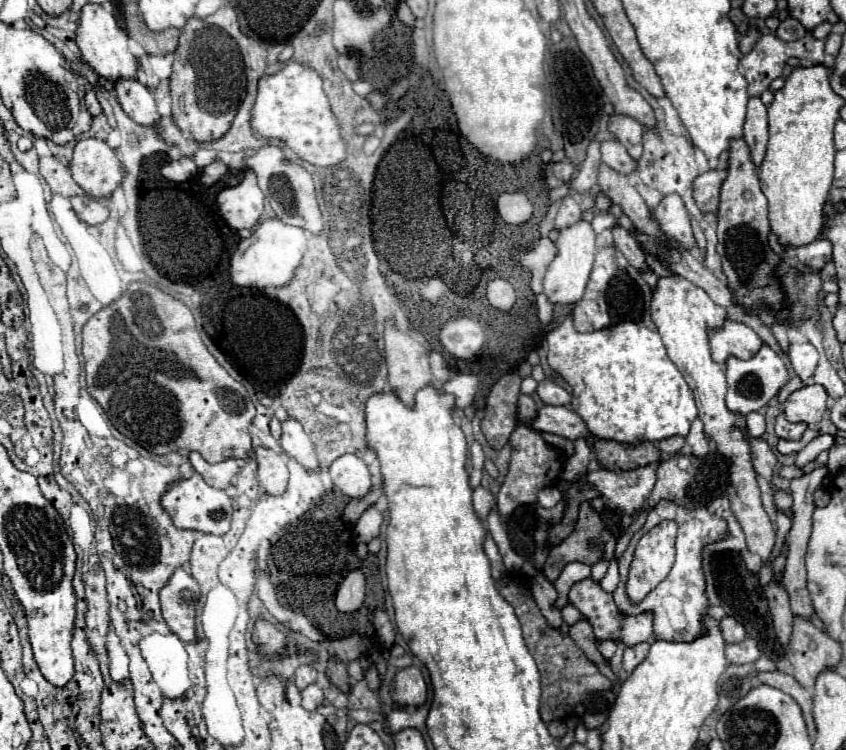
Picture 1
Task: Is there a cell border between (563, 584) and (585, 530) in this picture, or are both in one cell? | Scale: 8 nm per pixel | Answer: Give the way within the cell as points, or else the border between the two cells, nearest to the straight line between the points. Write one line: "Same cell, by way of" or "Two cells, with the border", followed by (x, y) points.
Two cells, with the border (564, 564), (567, 562), (574, 562), (578, 560), (579, 562), (584, 562), (585, 564), (591, 566)

